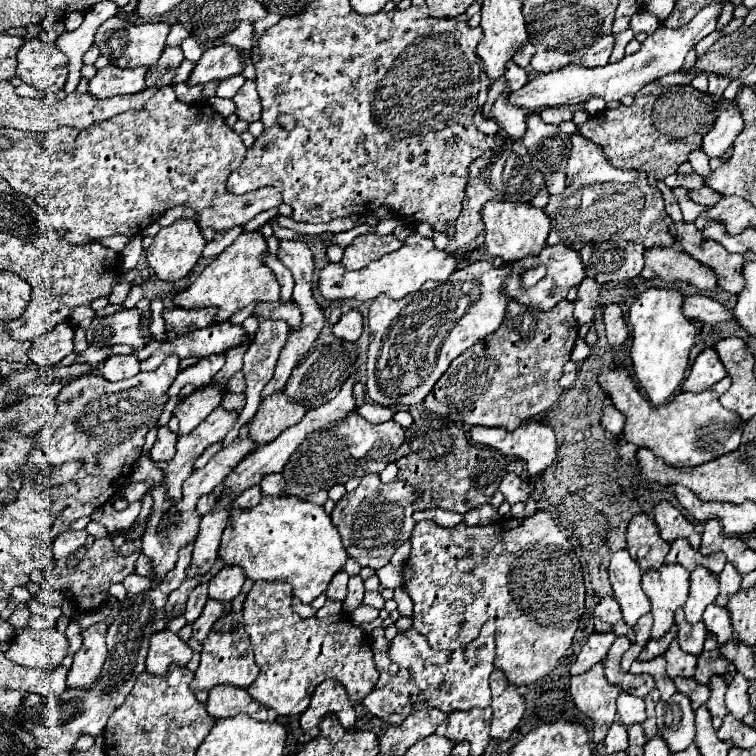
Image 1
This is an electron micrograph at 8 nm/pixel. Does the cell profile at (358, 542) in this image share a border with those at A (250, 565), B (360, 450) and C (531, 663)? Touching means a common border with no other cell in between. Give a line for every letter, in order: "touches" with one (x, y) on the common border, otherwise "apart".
A: touches (339, 535)
B: touches (370, 473)
C: touches (412, 531)

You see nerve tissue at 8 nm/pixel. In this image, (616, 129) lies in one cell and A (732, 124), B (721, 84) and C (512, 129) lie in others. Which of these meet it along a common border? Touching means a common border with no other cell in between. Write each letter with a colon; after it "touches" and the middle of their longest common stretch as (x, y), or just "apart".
A: touches (711, 125)
B: touches (713, 95)
C: apart

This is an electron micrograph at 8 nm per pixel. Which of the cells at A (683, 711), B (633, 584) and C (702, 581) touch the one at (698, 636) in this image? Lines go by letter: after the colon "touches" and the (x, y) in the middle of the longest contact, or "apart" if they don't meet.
A: apart
B: apart
C: touches (686, 619)

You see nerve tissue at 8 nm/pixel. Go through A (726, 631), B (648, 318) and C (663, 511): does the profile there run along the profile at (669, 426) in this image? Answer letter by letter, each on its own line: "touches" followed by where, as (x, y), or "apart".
A: apart
B: touches (646, 396)
C: apart

